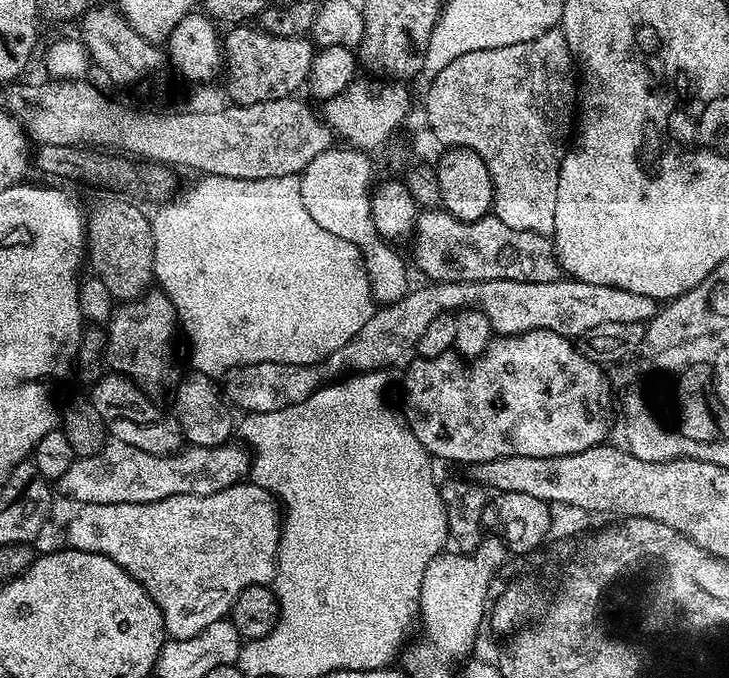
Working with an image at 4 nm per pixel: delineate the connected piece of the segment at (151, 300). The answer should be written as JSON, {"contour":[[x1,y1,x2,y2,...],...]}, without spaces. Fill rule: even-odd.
{"contour":[[149,290,138,300,121,303,112,313,106,332,116,332,116,348,124,352,120,356,120,374,131,378,143,392,153,398,160,398,164,391,177,383,175,371,159,372,156,364,156,352,174,352,174,345,168,341,168,332,178,332,176,310,170,298,161,290]]}

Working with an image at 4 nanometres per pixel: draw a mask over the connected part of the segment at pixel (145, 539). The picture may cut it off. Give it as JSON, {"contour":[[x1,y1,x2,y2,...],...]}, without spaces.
{"contour":[[241,482,218,494,178,494,145,504,81,504,75,510,68,524,67,547,102,554,126,569,158,606,171,639,194,638,206,626,225,619,242,590,275,581,282,512,276,497,257,484]]}

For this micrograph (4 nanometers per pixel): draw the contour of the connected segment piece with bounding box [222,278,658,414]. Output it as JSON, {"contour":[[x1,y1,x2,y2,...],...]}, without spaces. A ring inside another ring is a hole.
{"contour":[[561,278,554,282,441,280,425,285,425,288,413,287,398,302,375,310,370,321,358,330,354,338,316,362,320,364,264,362,231,369,225,375,226,384,222,386,225,399,235,409,240,408,246,414,274,413,275,410,305,401,327,382,348,373,382,370,390,367,390,364,403,365,413,355,411,352,419,345,422,334,426,334,434,318,459,314,465,308,477,308,488,319,496,336,513,336,537,328,554,330,554,334,569,338,579,338,586,334,586,330,594,330,594,326,602,326,606,322,644,324,652,320,658,311,657,301,642,294,571,278]]}

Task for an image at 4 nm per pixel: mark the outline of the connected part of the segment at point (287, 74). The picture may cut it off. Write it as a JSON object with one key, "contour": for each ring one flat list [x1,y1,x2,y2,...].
{"contour":[[236,26,229,36,222,40,226,51,226,72,224,88,232,104,253,104,295,96,307,85,312,60,317,54,313,41,307,35,282,38,259,27]]}

